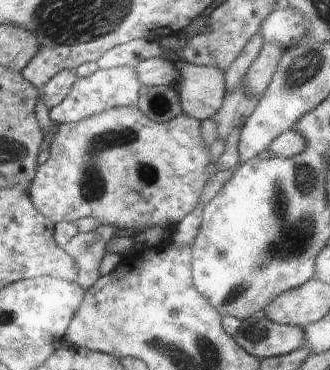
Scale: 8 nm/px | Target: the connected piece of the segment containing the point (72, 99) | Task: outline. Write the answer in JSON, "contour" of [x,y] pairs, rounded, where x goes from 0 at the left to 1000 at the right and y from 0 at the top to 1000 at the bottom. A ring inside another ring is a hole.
{"contour":[[[403,184],[300,186],[264,211],[236,211],[212,257],[185,281],[152,292],[155,324],[179,335],[239,335],[270,314],[306,311],[348,292],[415,295],[427,268],[427,222]]]}

